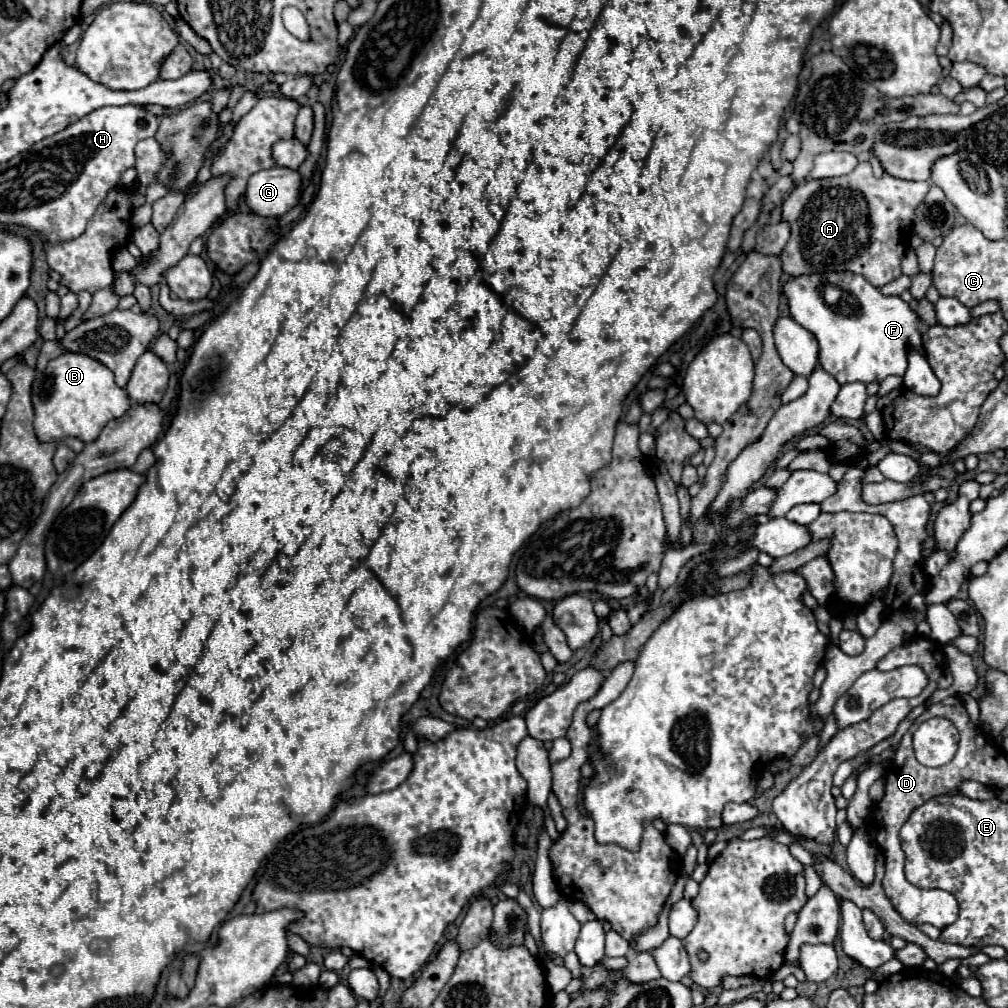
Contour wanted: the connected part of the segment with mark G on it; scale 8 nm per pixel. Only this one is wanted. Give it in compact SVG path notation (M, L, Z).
M270 167L248 179L244 201L252 213L260 217L282 217L298 205L300 175L294 169Z

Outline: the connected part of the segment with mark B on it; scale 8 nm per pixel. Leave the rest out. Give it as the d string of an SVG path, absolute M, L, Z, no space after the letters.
M64 353L36 375L32 383L32 405L38 441L62 443L66 437L78 437L90 443L108 421L122 417L130 409L130 399L126 399L126 391L114 383L114 373L108 367L102 367L102 363L88 355Z

